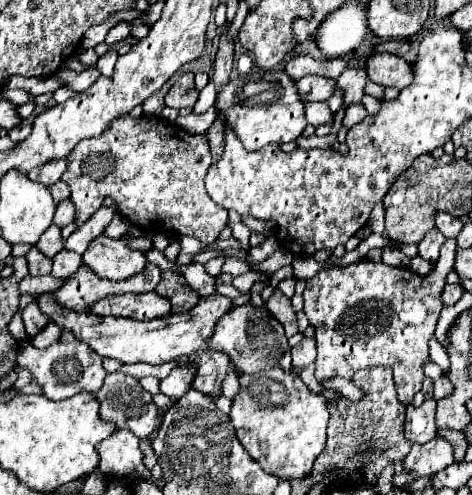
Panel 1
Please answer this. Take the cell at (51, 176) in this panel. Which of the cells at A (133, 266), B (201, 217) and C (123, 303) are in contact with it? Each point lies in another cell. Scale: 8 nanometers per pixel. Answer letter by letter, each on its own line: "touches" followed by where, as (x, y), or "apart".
A: apart
B: touches (66, 167)
C: apart

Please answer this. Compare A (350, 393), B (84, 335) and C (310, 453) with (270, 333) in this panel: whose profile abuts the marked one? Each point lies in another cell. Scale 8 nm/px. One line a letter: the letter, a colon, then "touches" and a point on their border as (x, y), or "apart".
A: apart
B: touches (213, 328)
C: touches (266, 370)

